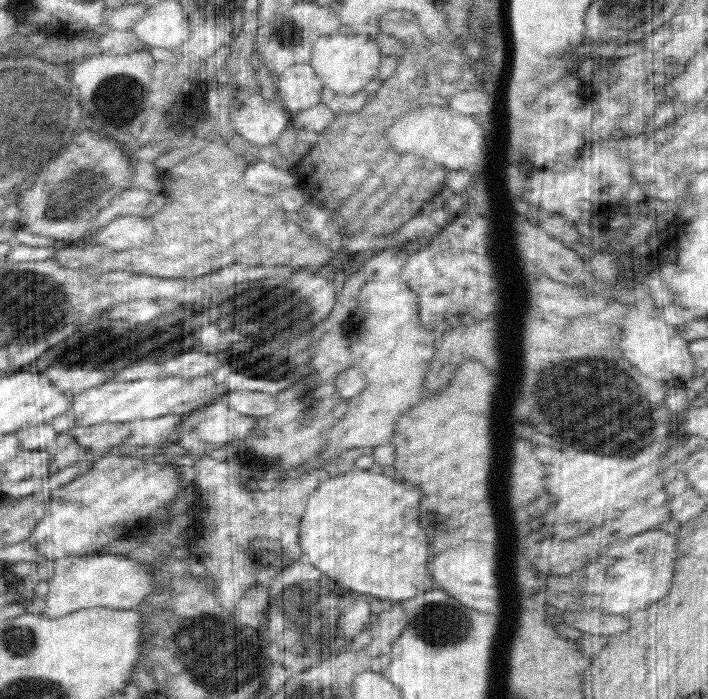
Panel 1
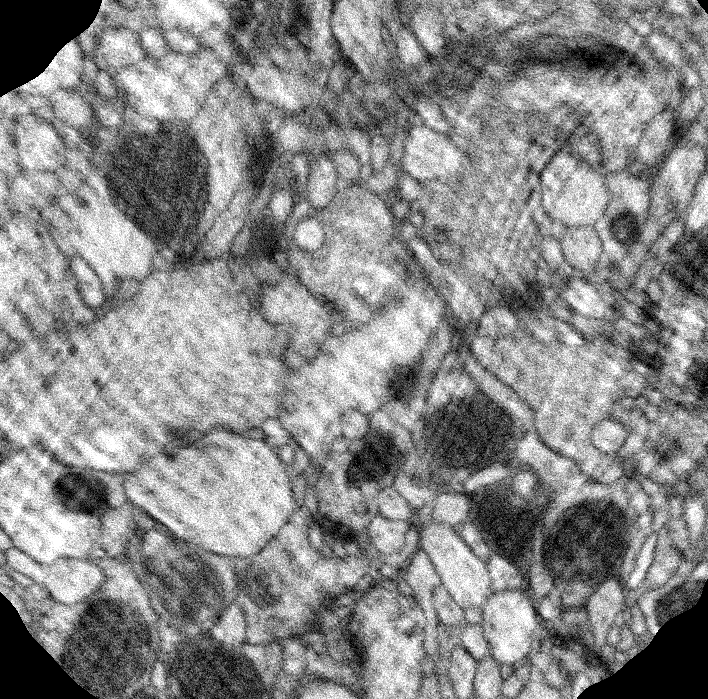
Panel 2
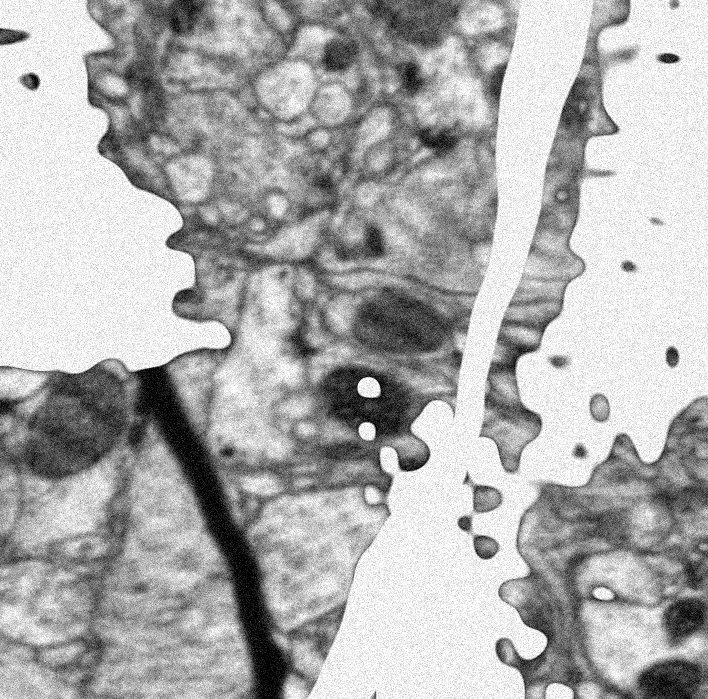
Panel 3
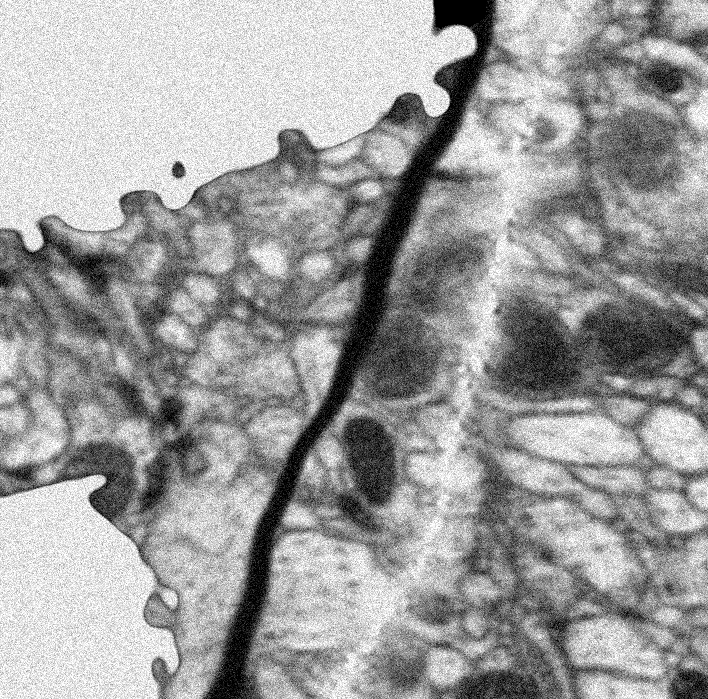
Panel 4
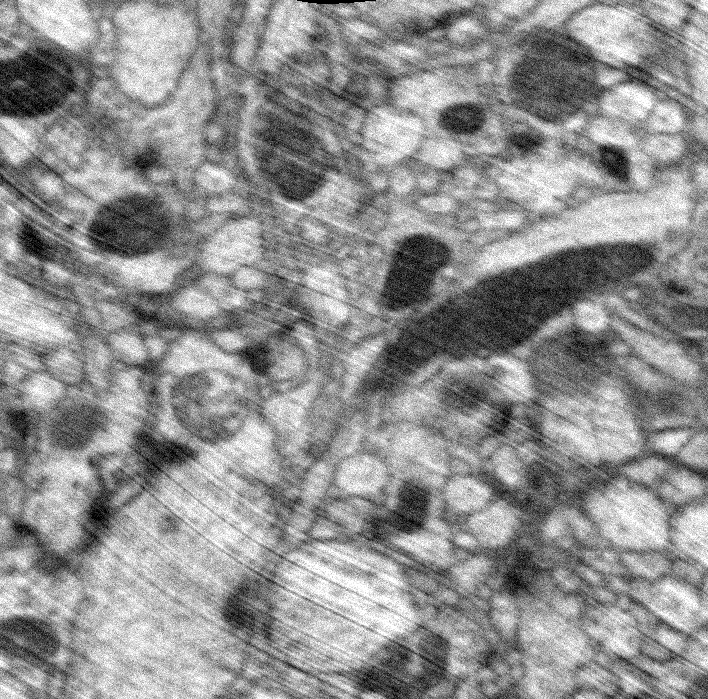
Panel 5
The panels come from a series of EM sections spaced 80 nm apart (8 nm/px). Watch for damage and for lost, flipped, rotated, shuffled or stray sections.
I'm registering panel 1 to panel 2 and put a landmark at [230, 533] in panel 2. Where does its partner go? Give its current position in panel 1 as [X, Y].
[325, 551]

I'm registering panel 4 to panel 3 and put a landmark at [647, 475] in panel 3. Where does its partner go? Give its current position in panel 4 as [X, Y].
[606, 516]

